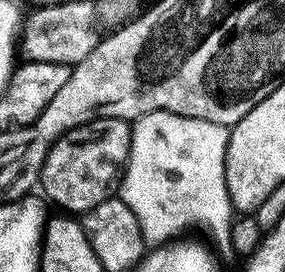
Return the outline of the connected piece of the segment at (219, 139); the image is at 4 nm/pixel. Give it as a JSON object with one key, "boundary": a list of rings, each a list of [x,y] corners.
{"boundary":[[[151,113],[136,118],[132,125],[128,163],[118,181],[118,196],[126,203],[126,207],[130,207],[130,211],[134,211],[134,219],[138,219],[138,227],[142,227],[142,235],[149,246],[158,247],[167,242],[182,225],[190,221],[205,221],[216,236],[217,247],[225,251],[231,250],[230,227],[234,220],[234,210],[224,178],[229,132],[227,125],[173,113]]]}

